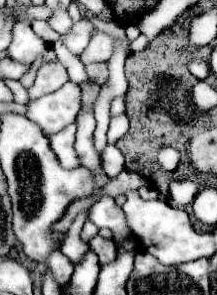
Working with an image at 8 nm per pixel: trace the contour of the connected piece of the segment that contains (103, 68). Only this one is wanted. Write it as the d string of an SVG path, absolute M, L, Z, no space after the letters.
M108 62L86 64L86 74L88 78L96 78L96 84L106 84L108 82Z

